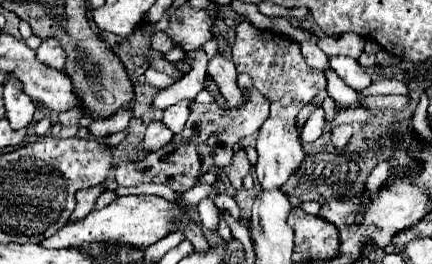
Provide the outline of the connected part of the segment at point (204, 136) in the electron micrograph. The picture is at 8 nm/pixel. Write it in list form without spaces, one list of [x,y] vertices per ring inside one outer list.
[[[239,75],[237,85],[241,87],[241,91],[245,91],[245,103],[241,107],[229,107],[227,103],[219,105],[217,99],[221,97],[221,91],[211,77],[205,77],[203,87],[213,95],[213,101],[203,105],[191,99],[191,115],[185,123],[185,129],[177,133],[173,141],[161,151],[149,153],[138,162],[119,163],[115,167],[117,183],[123,187],[133,187],[142,183],[163,183],[175,193],[183,193],[191,189],[195,185],[195,179],[207,173],[211,167],[227,167],[233,159],[233,145],[245,137],[255,135],[269,117],[269,101],[253,87],[249,75]]]

